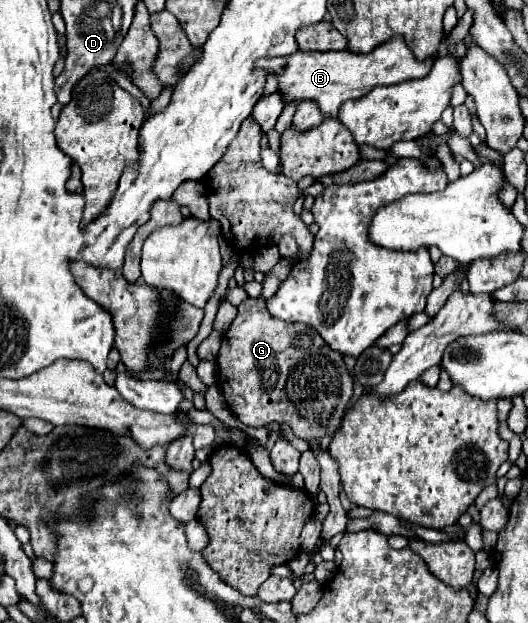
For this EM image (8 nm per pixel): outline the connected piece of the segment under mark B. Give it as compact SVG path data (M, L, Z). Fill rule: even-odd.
M394 36L392 40L386 40L384 44L376 46L368 54L356 54L350 50L340 50L340 52L294 52L284 58L268 58L268 60L258 60L256 66L266 68L272 74L278 74L280 86L278 90L284 96L284 102L290 100L316 100L320 110L326 116L336 118L338 108L346 100L356 100L366 96L372 88L376 86L392 86L400 84L412 78L424 78L432 64L436 62L438 56L430 56L428 60L416 60L412 56L412 50L408 44L404 44L402 36Z

